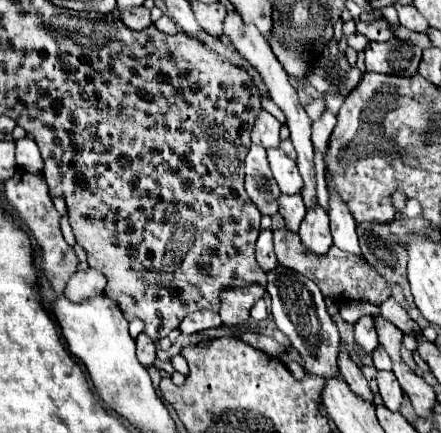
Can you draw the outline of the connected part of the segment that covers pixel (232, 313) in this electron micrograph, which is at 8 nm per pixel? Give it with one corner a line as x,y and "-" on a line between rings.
251,284
247,288
223,288
221,292
221,320
225,326
243,324
249,320
251,306
265,294
261,284

